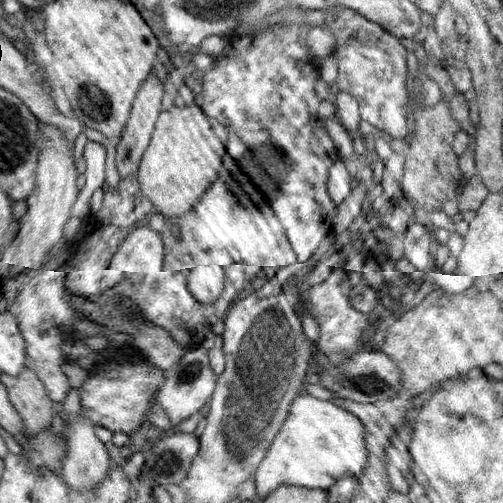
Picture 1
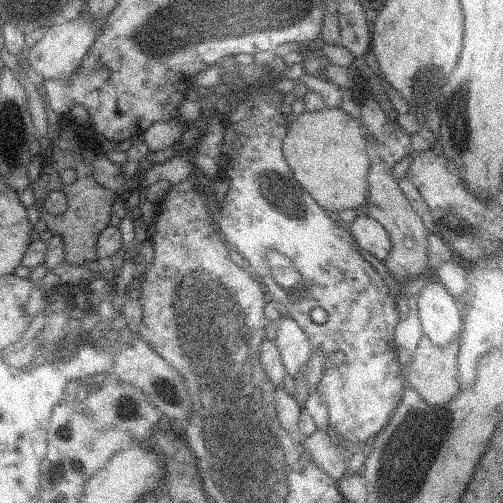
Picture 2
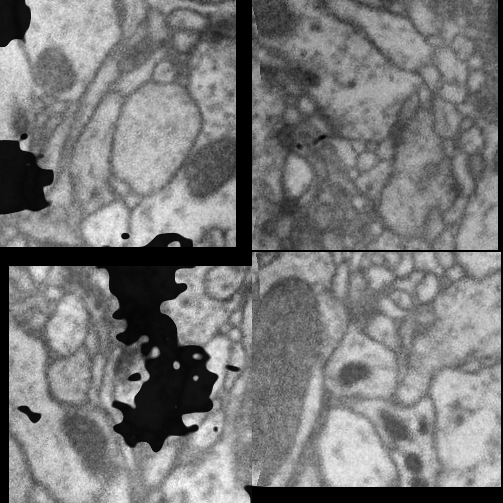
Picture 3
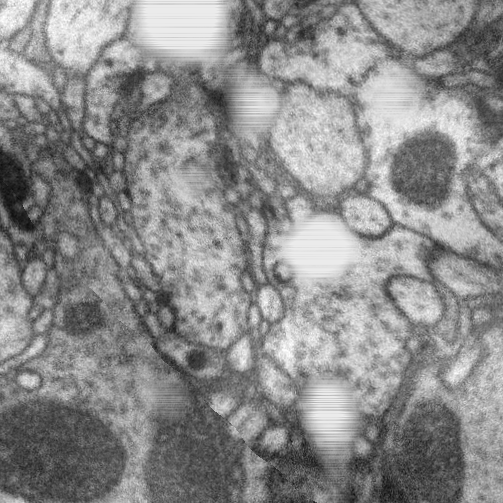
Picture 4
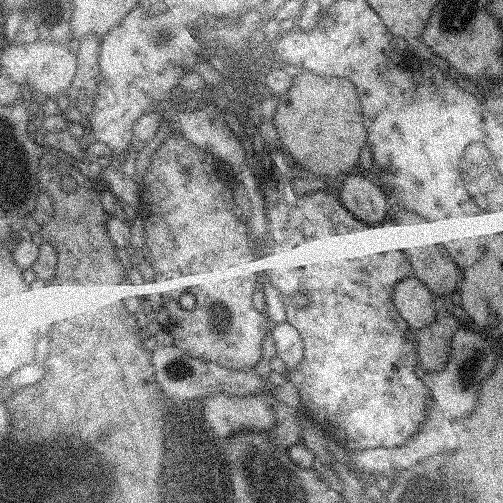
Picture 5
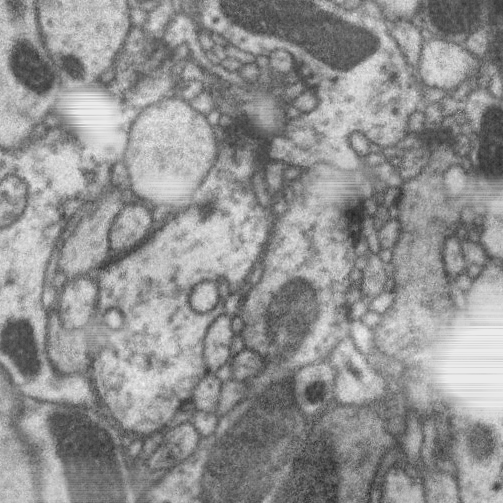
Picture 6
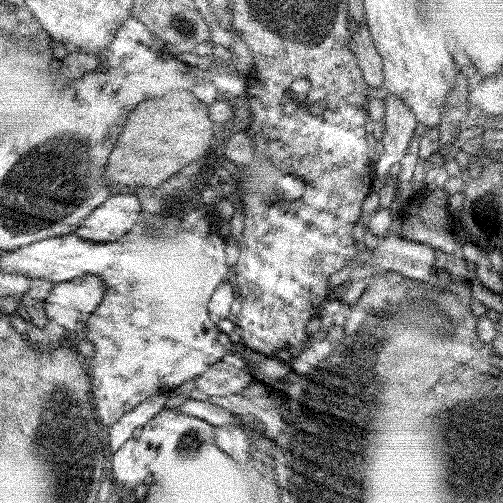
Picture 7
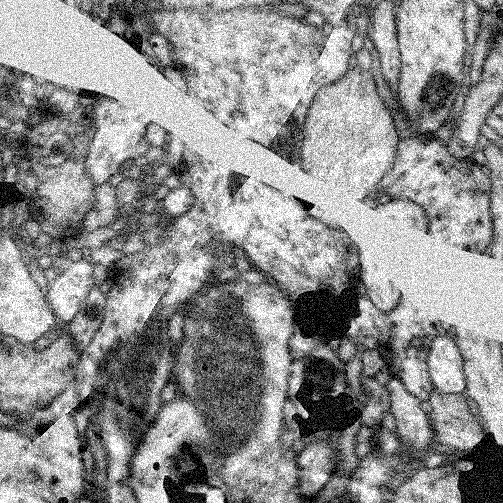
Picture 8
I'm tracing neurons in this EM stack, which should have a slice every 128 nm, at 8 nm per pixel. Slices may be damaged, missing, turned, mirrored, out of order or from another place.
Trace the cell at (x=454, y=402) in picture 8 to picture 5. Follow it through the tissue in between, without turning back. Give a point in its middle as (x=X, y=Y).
(x=435, y=345)

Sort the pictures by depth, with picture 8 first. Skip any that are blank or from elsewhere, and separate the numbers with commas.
8, 1, 3, 2, 6, 5, 4, 7

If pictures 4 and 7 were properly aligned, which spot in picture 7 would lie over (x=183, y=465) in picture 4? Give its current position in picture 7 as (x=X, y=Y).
(x=340, y=456)

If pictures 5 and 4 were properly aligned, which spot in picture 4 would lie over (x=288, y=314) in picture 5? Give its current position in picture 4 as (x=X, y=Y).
(x=268, y=284)

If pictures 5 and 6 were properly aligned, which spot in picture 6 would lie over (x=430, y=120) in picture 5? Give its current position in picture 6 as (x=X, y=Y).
(x=61, y=150)

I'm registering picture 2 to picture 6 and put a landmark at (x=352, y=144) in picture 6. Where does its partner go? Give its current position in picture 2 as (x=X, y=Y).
(x=148, y=140)

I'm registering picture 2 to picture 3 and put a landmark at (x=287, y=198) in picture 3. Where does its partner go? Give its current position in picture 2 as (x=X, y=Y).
(x=204, y=176)

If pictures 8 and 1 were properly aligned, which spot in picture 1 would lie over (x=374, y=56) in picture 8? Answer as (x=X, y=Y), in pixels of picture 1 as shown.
(x=165, y=92)

